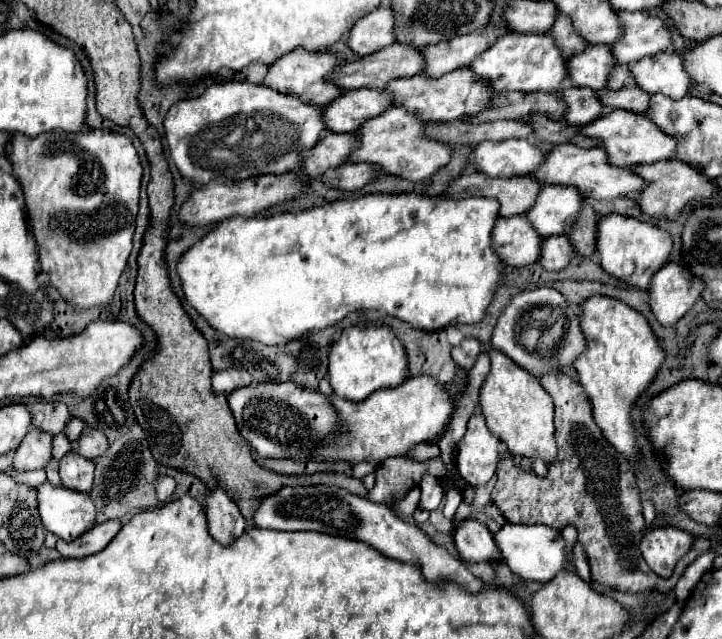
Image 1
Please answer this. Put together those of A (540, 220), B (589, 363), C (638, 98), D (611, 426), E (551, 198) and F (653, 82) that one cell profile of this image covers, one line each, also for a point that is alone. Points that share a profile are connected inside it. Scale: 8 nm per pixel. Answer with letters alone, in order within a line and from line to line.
A E
B D
C
F

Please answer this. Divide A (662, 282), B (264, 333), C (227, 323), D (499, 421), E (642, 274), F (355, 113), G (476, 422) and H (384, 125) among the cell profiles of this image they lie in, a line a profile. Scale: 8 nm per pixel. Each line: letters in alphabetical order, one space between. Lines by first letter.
A
B C
D
E
F
G
H

